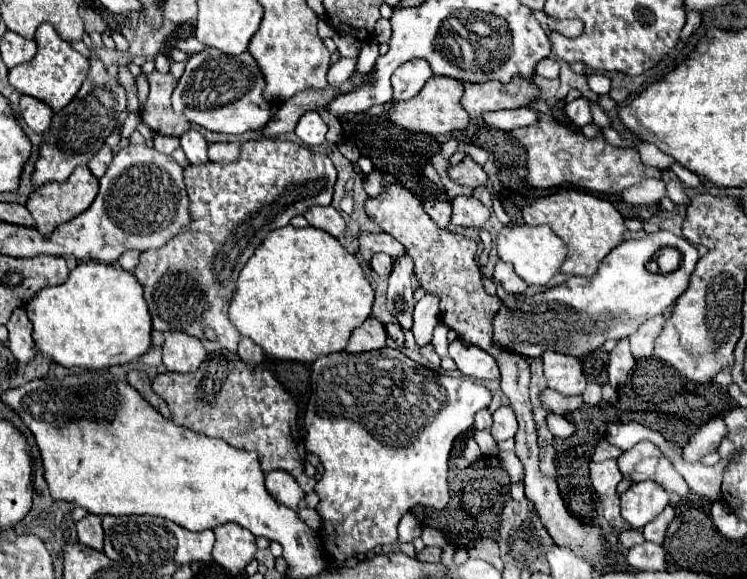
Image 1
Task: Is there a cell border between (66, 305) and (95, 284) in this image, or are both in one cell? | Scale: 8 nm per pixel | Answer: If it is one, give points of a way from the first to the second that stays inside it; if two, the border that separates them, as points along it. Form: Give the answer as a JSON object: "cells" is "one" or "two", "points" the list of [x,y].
{"cells":"one","points":[[80,297]]}

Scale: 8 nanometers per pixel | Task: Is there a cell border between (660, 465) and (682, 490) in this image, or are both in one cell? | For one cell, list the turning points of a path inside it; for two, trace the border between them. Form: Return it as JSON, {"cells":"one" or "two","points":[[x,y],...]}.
{"cells":"one","points":[[668,477]]}

